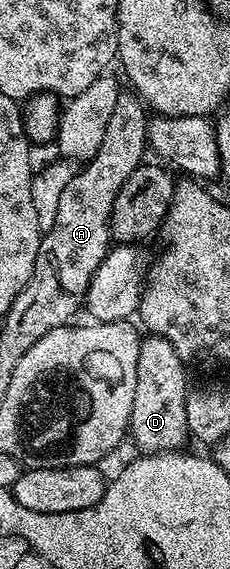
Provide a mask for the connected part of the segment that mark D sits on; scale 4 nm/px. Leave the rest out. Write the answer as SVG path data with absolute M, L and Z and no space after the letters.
M159 334L144 337L139 344L139 363L137 364L137 392L133 392L133 408L129 427L130 441L135 441L143 452L175 452L183 441L189 438L186 424L186 398L189 391L185 364L177 356L173 344Z

